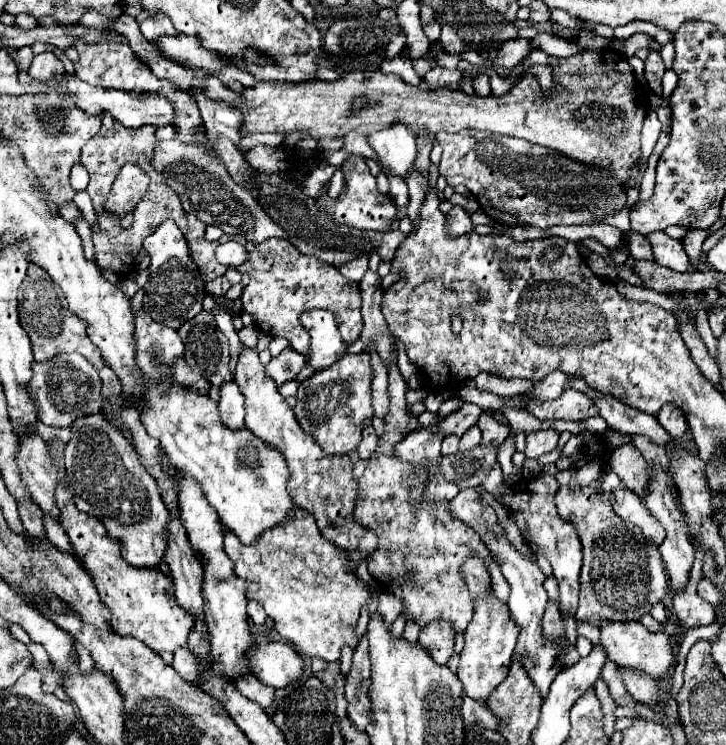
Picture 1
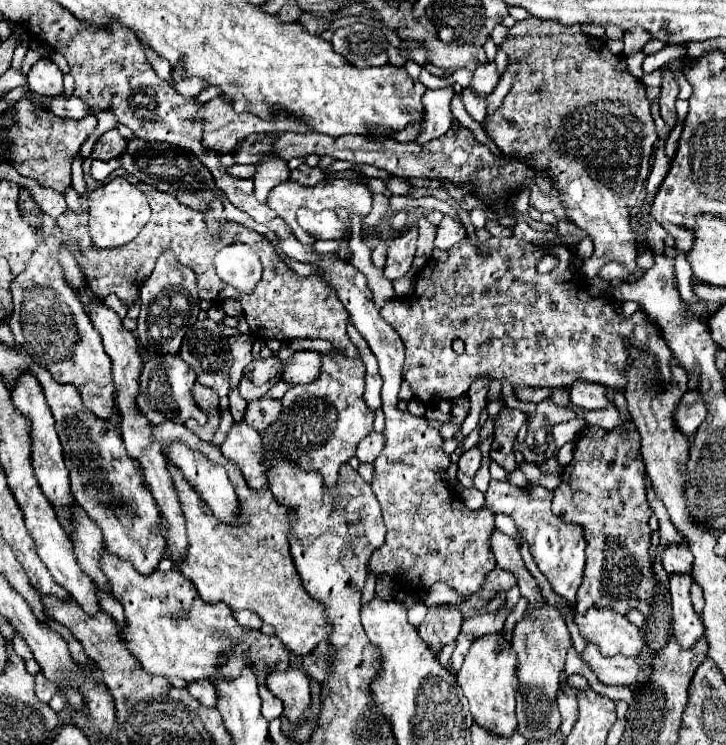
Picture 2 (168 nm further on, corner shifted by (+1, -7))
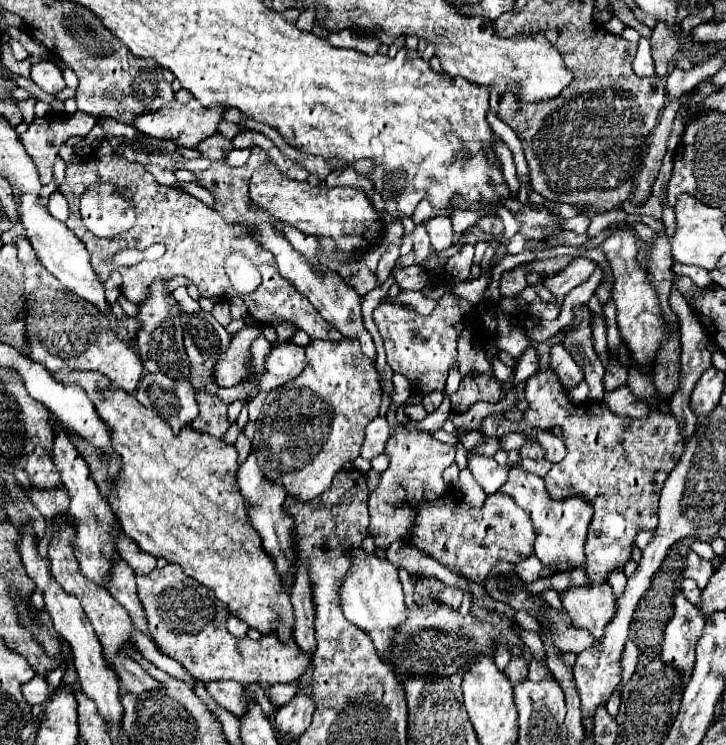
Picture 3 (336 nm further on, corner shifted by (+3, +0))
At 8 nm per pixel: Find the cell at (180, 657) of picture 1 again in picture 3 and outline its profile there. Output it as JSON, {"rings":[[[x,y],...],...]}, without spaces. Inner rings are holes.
{"rings":[[[210,681],[210,683],[206,683],[206,691],[220,707],[234,713],[236,717],[240,717],[246,711],[244,701],[242,701],[244,687],[240,683],[236,683],[236,681]]]}

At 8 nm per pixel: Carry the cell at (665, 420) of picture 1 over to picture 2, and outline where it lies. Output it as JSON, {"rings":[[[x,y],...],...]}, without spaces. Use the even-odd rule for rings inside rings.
{"rings":[[[690,390],[682,396],[674,420],[676,420],[676,426],[680,428],[680,432],[684,432],[686,436],[692,436],[698,430],[698,426],[706,420],[706,416],[708,416],[708,412],[706,412],[700,390]]]}

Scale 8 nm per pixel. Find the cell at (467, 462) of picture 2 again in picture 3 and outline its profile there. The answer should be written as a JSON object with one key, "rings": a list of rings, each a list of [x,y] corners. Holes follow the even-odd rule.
{"rings":[[[470,453],[468,455],[468,469],[474,479],[482,485],[486,495],[496,493],[508,481],[508,467],[500,467],[492,457]]]}

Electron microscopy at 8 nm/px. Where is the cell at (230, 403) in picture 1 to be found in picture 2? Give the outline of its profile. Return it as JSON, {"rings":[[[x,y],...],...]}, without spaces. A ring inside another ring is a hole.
{"rings":[[[234,422],[226,442],[222,444],[222,454],[240,466],[250,488],[268,488],[266,456],[262,450],[260,434],[254,428],[246,426],[246,422]]]}

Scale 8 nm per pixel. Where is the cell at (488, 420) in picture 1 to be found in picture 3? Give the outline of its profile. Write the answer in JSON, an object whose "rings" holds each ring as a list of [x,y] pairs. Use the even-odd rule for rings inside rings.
{"rings":[[[522,467],[510,469],[510,479],[500,489],[502,493],[508,493],[520,509],[524,509],[536,531],[536,543],[534,543],[534,555],[548,567],[554,567],[558,571],[566,571],[570,567],[582,567],[584,565],[584,543],[586,543],[586,529],[592,519],[592,505],[580,497],[570,497],[562,501],[552,501],[544,479],[532,473],[526,473]]]}

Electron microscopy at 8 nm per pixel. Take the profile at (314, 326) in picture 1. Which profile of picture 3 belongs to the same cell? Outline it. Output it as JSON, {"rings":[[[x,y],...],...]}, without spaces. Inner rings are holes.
{"rings":[[[286,341],[282,345],[272,347],[270,355],[266,357],[266,373],[258,377],[254,371],[248,375],[248,379],[256,379],[260,391],[272,391],[290,379],[298,377],[304,367],[308,365],[304,347],[294,345],[292,341]]]}

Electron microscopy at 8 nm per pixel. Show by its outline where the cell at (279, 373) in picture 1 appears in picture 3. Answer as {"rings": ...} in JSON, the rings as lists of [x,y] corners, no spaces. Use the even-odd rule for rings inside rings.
{"rings":[[[250,325],[232,337],[230,347],[220,355],[216,369],[214,369],[214,377],[218,385],[232,387],[248,377],[252,369],[250,345],[260,335],[262,335],[262,329],[258,325]]]}

